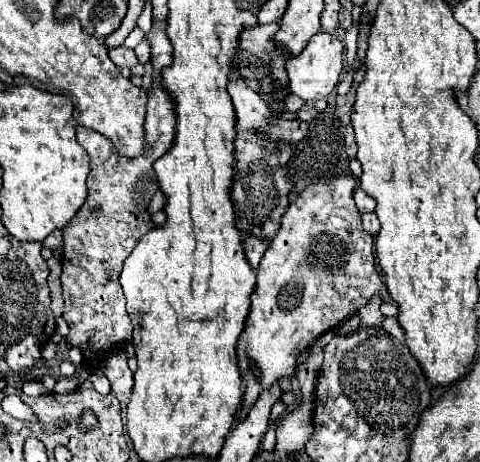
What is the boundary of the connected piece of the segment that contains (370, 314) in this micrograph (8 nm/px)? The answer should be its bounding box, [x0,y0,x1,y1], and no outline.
[358,296,382,326]

